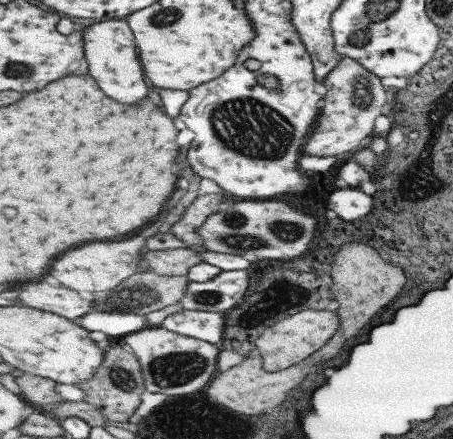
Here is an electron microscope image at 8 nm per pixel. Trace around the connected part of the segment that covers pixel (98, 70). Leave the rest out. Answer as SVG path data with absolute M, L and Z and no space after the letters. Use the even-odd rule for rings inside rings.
M126 18L95 22L85 28L83 36L90 75L100 83L102 91L120 103L138 103L146 99L148 85L144 79L144 67L138 59L135 32Z

